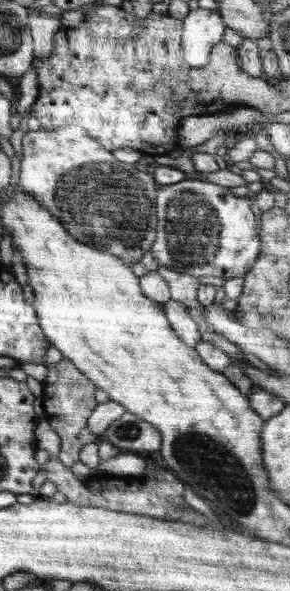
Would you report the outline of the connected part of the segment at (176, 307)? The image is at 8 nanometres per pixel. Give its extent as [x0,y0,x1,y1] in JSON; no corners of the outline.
[163,299,202,348]

